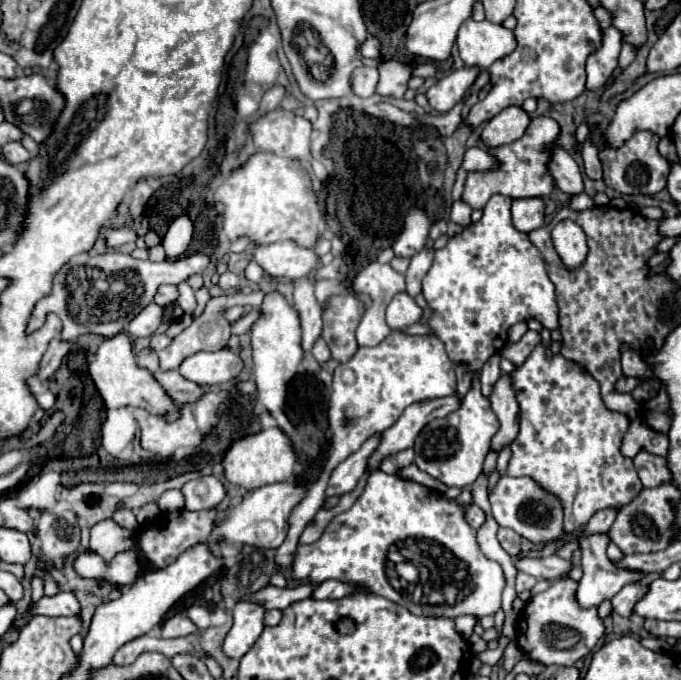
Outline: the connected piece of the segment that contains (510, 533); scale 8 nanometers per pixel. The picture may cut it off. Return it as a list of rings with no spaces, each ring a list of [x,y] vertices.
[[[499,527],[499,533],[497,533],[497,539],[501,543],[501,547],[511,555],[515,557],[519,551],[521,551],[521,537],[513,531],[513,529],[505,529],[505,527]]]

